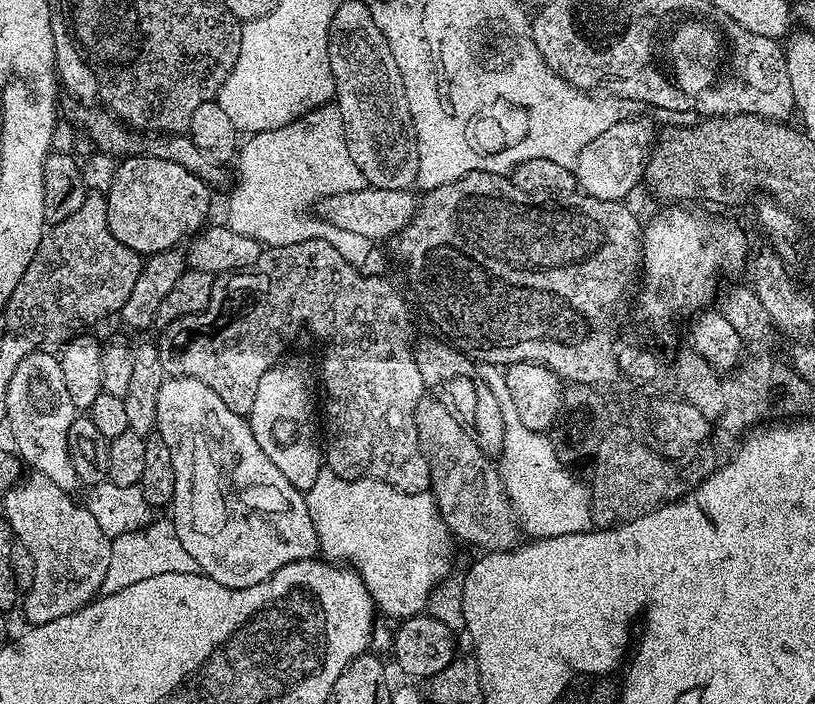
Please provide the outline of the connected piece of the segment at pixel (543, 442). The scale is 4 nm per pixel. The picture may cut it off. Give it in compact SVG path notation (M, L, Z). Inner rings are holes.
M480 364L479 370L482 382L490 386L490 391L494 398L498 398L498 406L502 410L504 441L498 457L498 467L521 529L532 528L531 535L542 540L589 531L593 527L589 485L568 473L571 471L560 461L551 439L545 433L535 432L530 430L530 426L524 425L514 407L510 386L506 386L505 369L498 364Z

